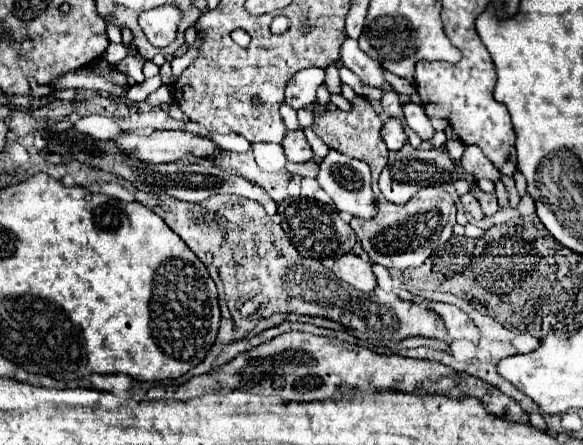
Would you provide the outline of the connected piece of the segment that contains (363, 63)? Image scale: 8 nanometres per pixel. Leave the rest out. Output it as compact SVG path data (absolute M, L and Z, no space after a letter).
M348 37L340 45L340 59L338 59L338 63L348 67L352 73L356 73L364 85L378 87L378 89L388 89L388 83L384 81L380 63L372 61L364 51L360 51L356 39Z

